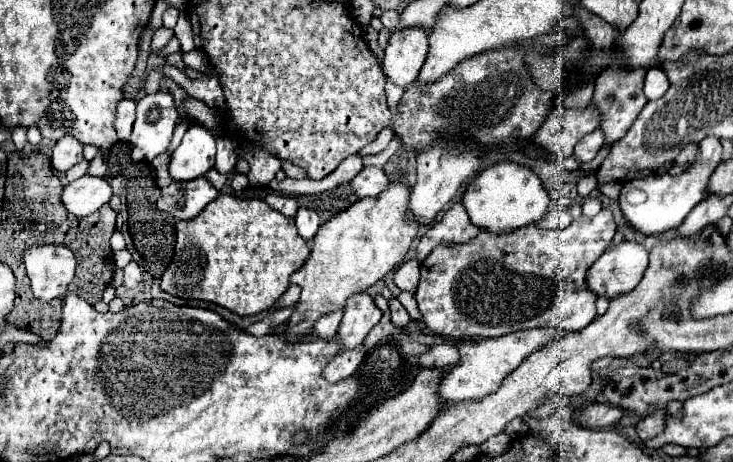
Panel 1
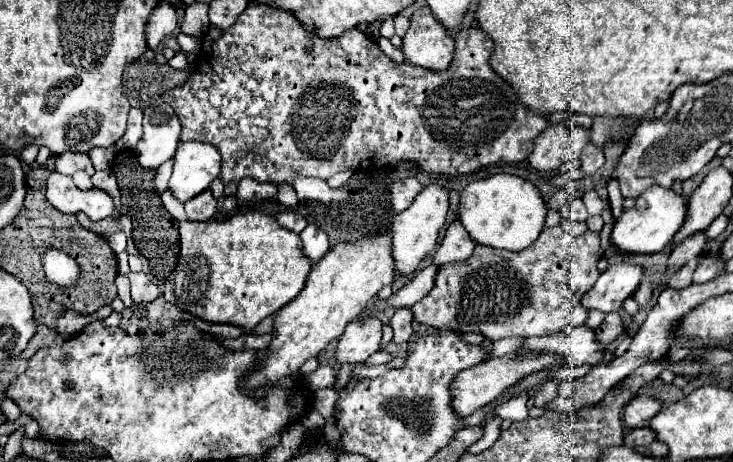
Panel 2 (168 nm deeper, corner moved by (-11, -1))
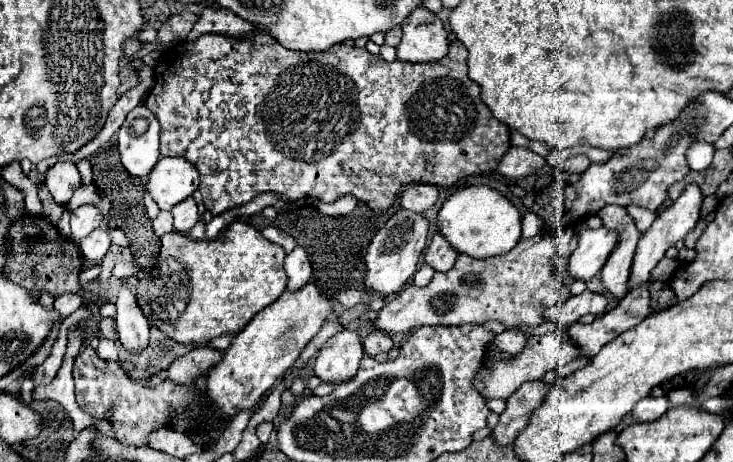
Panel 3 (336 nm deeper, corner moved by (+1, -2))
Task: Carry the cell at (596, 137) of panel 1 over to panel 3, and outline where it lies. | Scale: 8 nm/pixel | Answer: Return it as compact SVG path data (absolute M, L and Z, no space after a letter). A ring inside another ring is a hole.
M578 154L578 156L570 156L566 162L564 162L564 170L566 172L578 172L582 174L592 162L584 156L584 154Z

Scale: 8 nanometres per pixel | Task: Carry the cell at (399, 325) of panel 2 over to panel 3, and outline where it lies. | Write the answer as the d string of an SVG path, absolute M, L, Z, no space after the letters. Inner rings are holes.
M374 330L374 332L370 332L366 338L362 338L362 346L364 346L364 352L366 352L368 356L376 356L376 354L380 354L380 352L392 350L394 342L392 342L390 334L384 334L384 332L380 332L380 330Z

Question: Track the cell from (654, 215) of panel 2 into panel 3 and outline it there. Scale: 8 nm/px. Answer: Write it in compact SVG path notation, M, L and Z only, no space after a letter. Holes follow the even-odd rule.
M610 228L598 230L578 230L580 236L578 248L572 252L570 260L564 264L564 270L574 278L590 280L596 272L602 270L608 256L618 246L620 234Z

